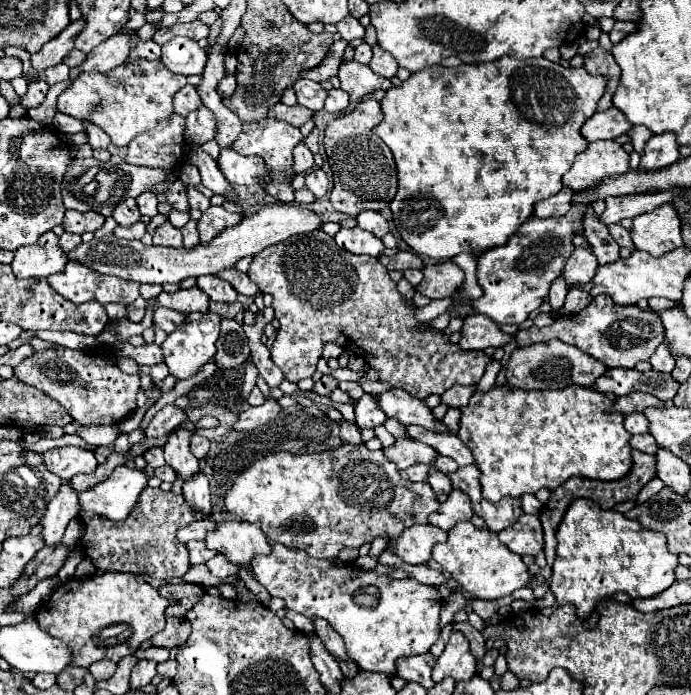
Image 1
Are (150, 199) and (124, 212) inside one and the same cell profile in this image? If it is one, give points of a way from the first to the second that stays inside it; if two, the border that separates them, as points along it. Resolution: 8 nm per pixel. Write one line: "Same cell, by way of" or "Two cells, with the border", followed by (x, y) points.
Two cells, with the border (136, 198), (139, 211), (142, 215)

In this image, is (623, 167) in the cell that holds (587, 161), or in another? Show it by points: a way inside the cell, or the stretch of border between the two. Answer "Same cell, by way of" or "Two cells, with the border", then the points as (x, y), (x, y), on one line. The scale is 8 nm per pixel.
Same cell, by way of (605, 160)

